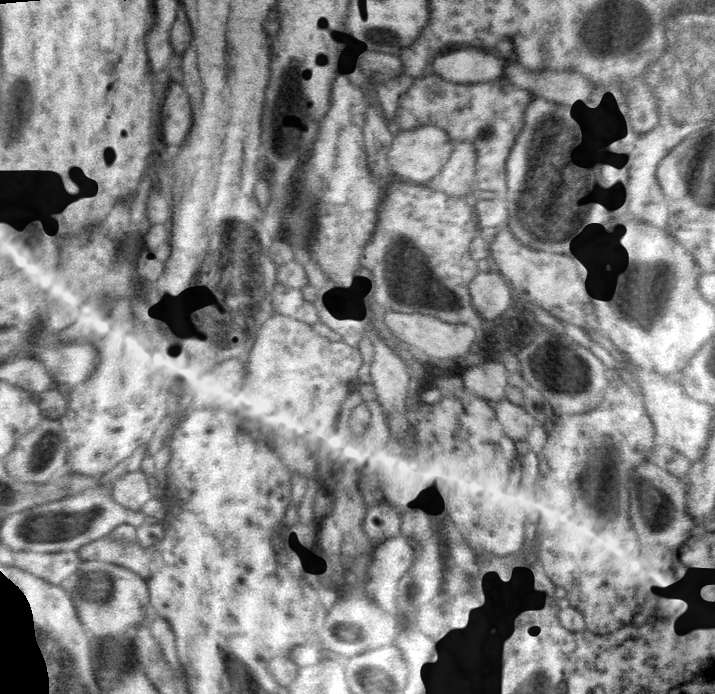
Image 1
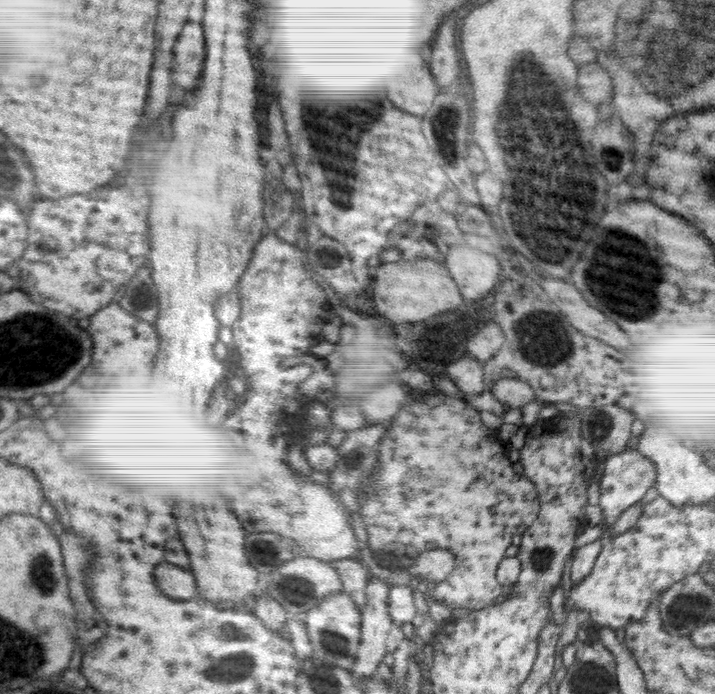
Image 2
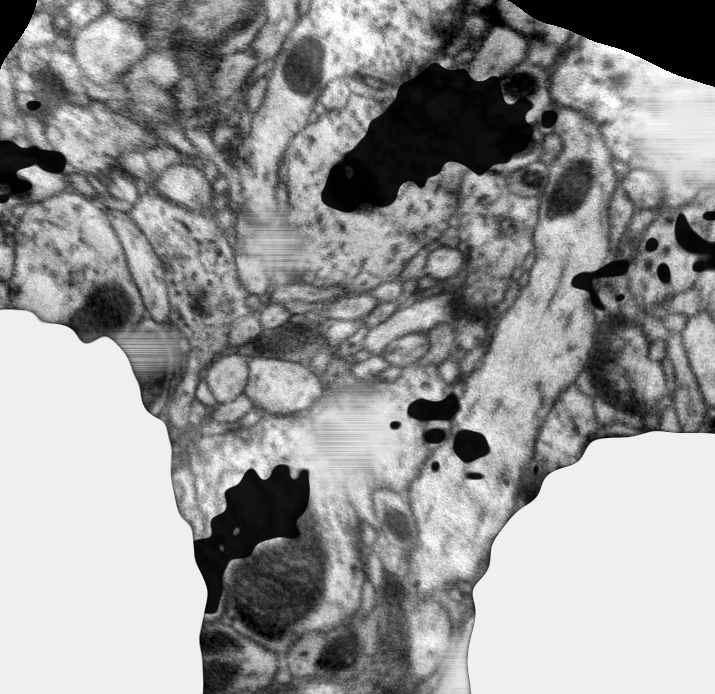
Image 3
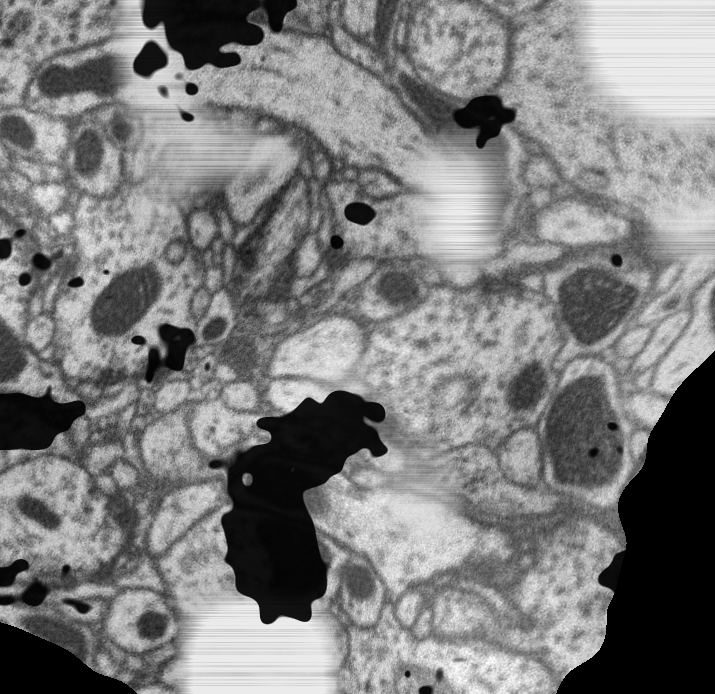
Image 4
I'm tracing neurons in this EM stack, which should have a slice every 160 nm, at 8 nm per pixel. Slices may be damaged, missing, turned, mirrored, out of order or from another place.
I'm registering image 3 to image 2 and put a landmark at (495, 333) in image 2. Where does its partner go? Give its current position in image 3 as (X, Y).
(235, 323)

